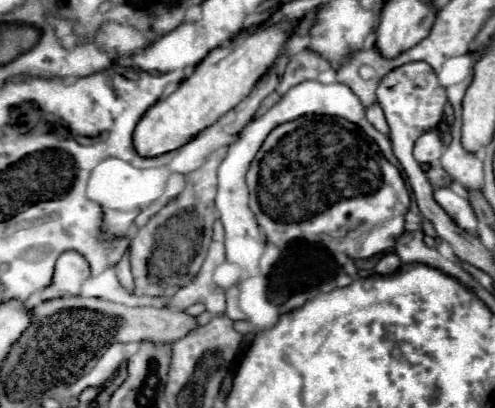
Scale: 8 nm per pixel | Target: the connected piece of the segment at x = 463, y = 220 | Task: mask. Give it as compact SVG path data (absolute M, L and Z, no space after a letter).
M438 188L434 192L434 198L462 230L466 230L472 236L478 234L478 222L476 222L474 210L472 210L472 206L470 206L470 202L466 198L454 194L450 188Z

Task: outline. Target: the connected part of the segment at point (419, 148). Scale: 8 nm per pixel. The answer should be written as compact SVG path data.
M430 130L422 134L414 144L414 158L418 164L430 164L438 160L444 152L444 144L440 140L440 134L436 130Z

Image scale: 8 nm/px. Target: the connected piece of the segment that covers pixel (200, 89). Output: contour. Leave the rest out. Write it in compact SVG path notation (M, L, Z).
M274 24L274 26L256 26L250 30L244 30L242 34L238 34L234 40L230 40L230 44L224 44L216 50L212 50L194 70L194 74L190 78L186 78L174 94L170 94L168 98L160 100L158 104L154 104L138 122L136 130L134 130L134 150L136 154L144 156L144 158L154 158L166 152L172 152L180 146L184 146L186 142L190 142L198 132L202 132L204 128L212 126L220 116L224 116L228 110L232 110L240 100L244 100L250 90L256 86L256 82L262 78L262 74L266 74L266 70L270 68L270 64L274 62L274 58L282 52L286 40L288 40L290 28L284 24Z

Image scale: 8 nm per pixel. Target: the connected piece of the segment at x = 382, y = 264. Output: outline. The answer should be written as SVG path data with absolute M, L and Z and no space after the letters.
M388 252L388 254L384 254L380 260L378 260L378 264L376 264L376 274L382 274L382 276L388 276L388 274L394 274L398 268L402 266L402 260L394 254L394 252Z

